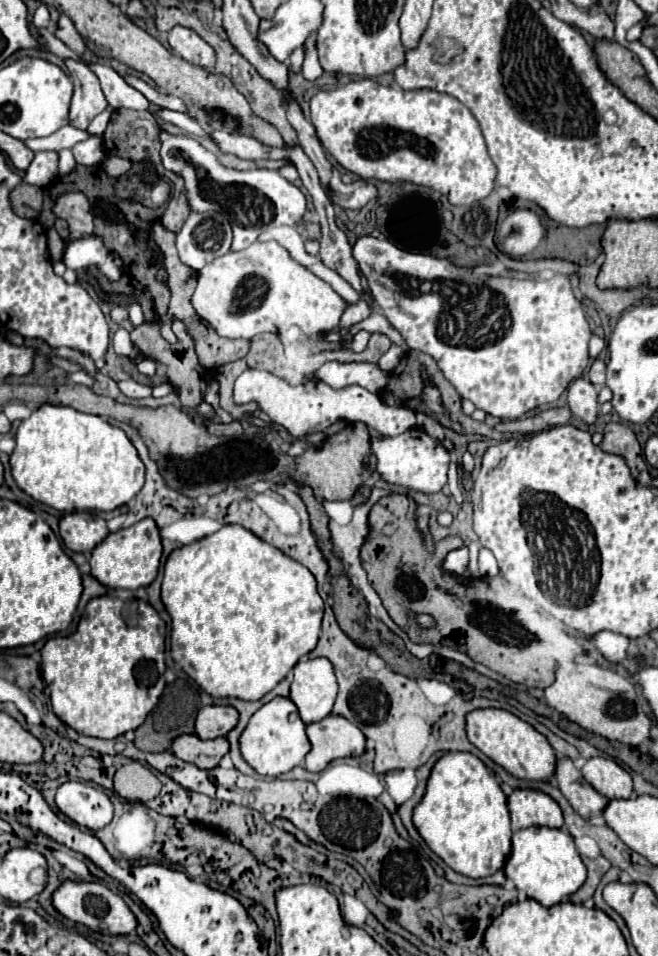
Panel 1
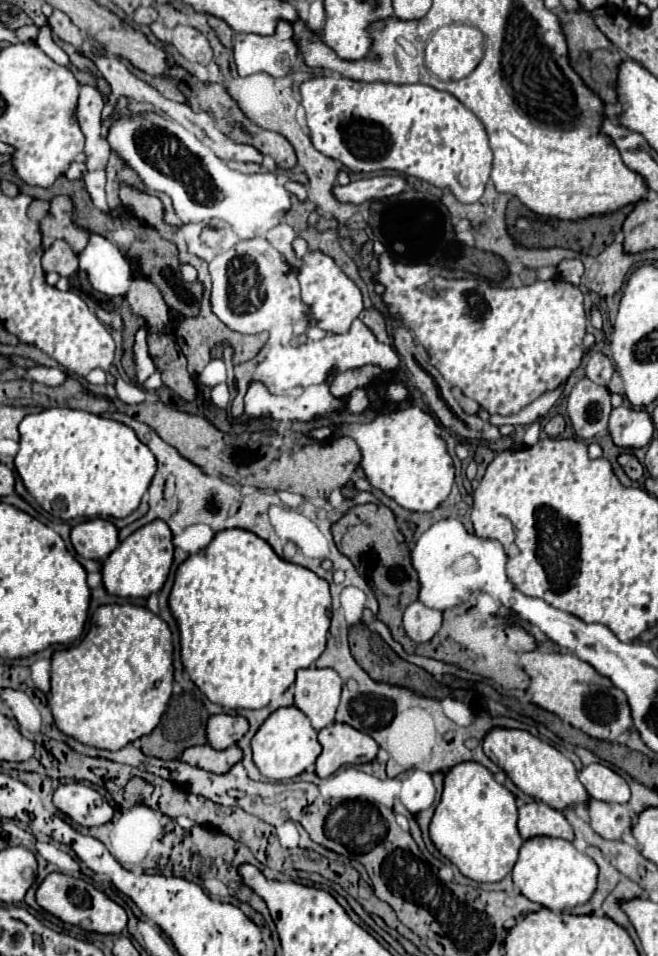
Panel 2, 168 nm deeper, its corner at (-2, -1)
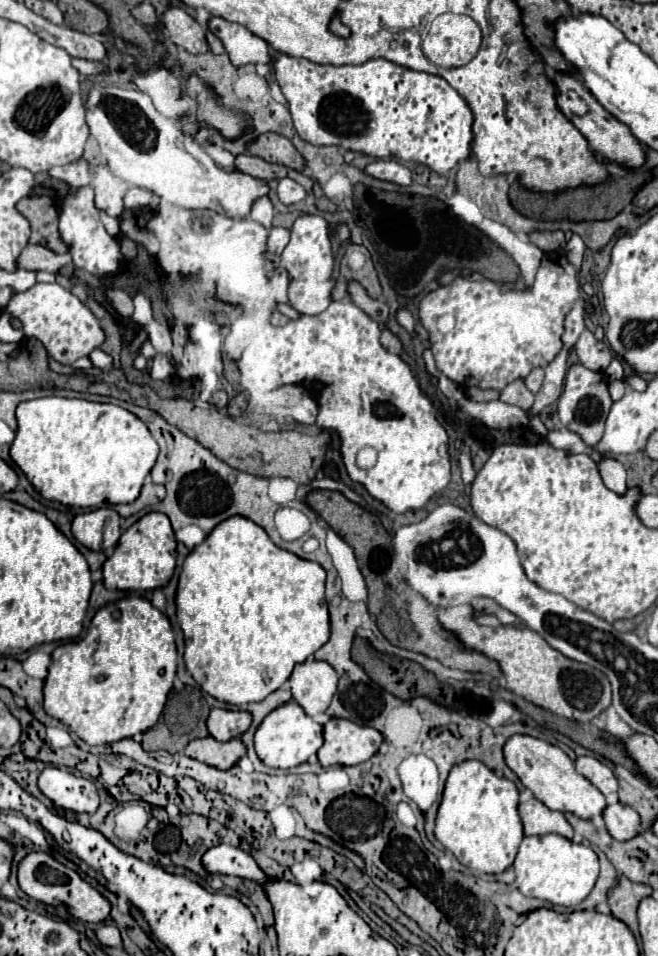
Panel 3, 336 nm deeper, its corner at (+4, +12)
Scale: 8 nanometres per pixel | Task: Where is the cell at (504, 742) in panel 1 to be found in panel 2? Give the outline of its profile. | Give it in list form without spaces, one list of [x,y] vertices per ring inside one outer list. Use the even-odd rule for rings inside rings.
[[[491,729],[483,741],[483,749],[485,755],[493,763],[497,763],[523,793],[543,801],[557,811],[587,807],[587,801],[591,797],[581,785],[575,765],[561,751],[543,743],[531,733],[519,729]]]

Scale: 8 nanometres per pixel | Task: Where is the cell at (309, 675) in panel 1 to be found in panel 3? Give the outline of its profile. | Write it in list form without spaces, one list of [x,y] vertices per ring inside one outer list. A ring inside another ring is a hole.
[[[307,658],[295,666],[289,684],[297,704],[303,706],[309,716],[315,716],[327,710],[337,690],[337,674],[327,662]]]

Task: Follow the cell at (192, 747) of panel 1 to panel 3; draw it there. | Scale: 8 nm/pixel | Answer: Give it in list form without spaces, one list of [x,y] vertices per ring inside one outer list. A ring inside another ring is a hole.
[[[207,736],[207,738],[191,740],[185,746],[185,756],[221,770],[231,768],[243,754],[245,754],[245,746],[239,738],[233,738],[229,742],[217,742],[211,736]]]

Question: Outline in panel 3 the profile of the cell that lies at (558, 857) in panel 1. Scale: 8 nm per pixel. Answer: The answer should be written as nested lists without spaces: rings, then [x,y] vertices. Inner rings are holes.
[[[543,834],[525,836],[521,840],[513,868],[519,890],[525,896],[547,900],[553,904],[553,908],[559,908],[577,906],[583,898],[587,898],[599,874],[599,860],[597,854],[585,844],[575,844],[557,834]]]

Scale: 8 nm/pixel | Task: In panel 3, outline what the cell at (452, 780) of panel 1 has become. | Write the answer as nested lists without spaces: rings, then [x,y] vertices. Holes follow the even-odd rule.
[[[465,760],[455,764],[445,782],[437,810],[435,836],[463,866],[477,872],[499,874],[513,864],[523,838],[517,802],[515,784],[507,778],[495,776],[483,762]]]

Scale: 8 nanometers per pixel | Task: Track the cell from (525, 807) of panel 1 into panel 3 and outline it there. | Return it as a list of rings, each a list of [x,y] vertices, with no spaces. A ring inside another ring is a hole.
[[[537,798],[519,804],[519,816],[525,828],[525,836],[541,836],[541,834],[559,834],[565,838],[573,838],[573,828],[565,820],[565,816],[557,810],[547,808]]]

